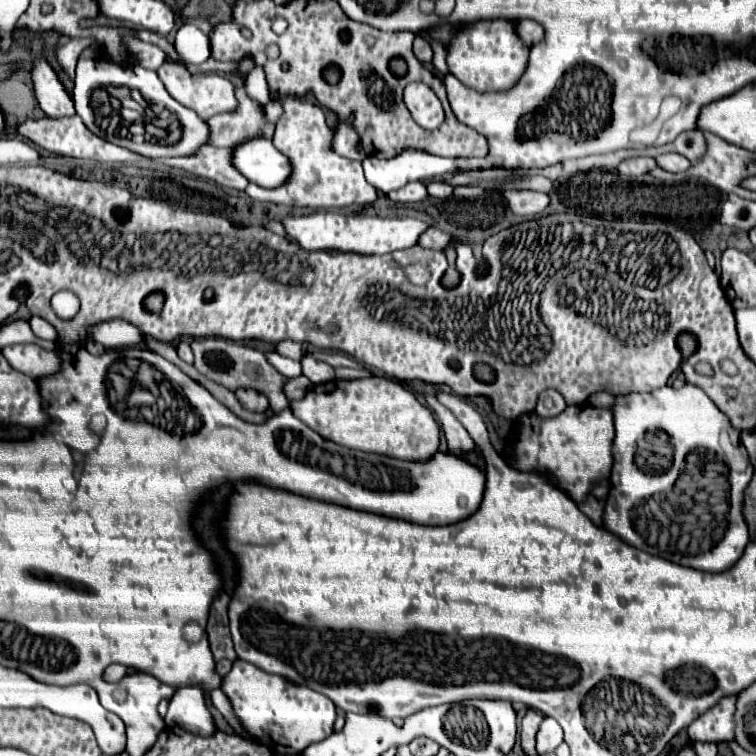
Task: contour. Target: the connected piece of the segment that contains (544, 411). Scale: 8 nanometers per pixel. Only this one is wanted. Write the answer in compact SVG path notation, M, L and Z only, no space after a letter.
M546 389L538 397L536 415L538 417L556 417L556 415L560 415L564 411L564 407L566 407L564 397L554 389Z

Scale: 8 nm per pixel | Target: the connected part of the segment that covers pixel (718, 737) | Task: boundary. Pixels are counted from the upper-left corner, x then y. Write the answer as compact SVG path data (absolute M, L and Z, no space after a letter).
M726 697L720 701L720 705L712 707L708 713L700 715L698 721L694 721L688 727L690 741L732 741L732 709L734 709L736 697Z

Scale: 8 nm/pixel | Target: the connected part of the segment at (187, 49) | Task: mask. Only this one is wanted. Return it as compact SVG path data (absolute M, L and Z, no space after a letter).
M182 25L178 29L174 49L180 55L180 59L190 65L200 65L210 57L208 35L194 25Z

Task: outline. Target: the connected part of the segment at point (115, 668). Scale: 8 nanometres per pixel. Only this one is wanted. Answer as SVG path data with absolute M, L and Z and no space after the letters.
M108 665L106 669L104 669L104 681L108 681L108 683L116 683L116 681L120 681L124 675L126 675L126 671L128 671L128 667L124 667L124 665Z

